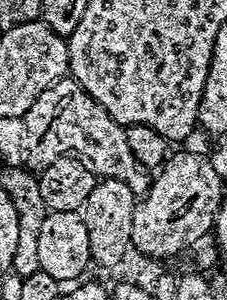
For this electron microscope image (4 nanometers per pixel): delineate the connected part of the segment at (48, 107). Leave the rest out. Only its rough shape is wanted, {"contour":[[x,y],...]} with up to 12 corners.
{"contour":[[71,76],[24,116],[26,165],[76,154],[144,196],[126,127]]}

